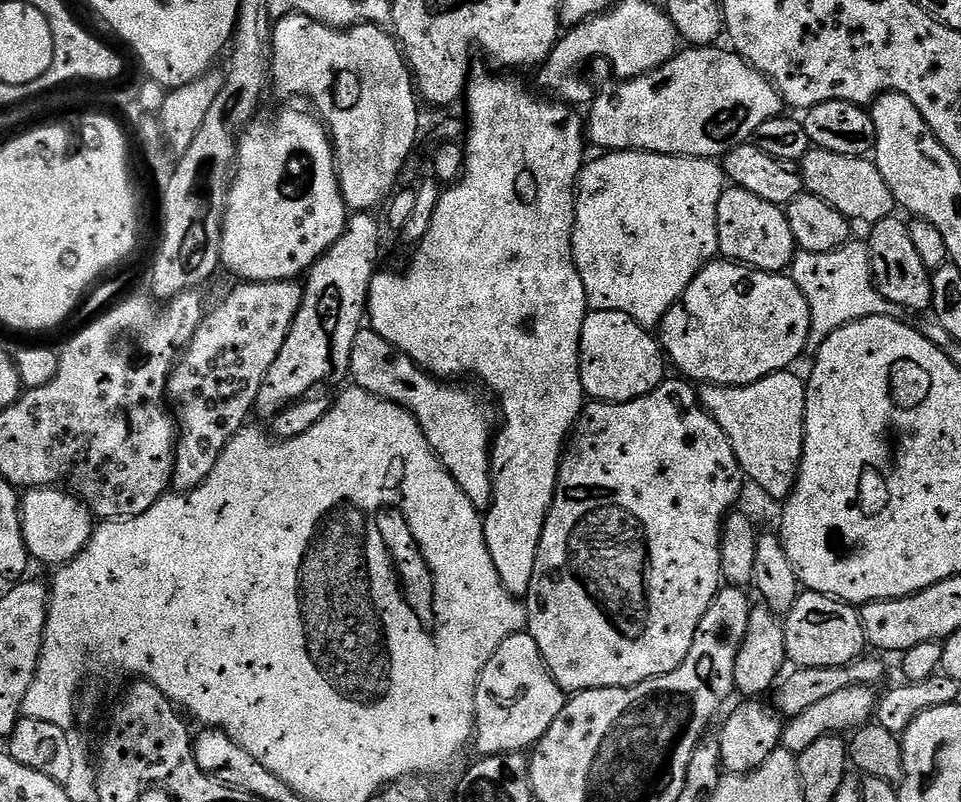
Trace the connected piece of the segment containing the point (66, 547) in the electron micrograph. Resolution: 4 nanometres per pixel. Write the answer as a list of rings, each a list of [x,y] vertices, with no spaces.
[[[29,488],[20,501],[22,534],[26,538],[29,557],[44,564],[63,566],[69,564],[90,542],[94,517],[83,500],[67,490],[54,488]]]

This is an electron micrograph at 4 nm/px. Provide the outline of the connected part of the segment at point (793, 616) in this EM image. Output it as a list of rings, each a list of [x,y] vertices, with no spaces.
[[[801,591],[782,623],[786,654],[796,668],[841,668],[865,655],[866,641],[859,611],[835,596]]]

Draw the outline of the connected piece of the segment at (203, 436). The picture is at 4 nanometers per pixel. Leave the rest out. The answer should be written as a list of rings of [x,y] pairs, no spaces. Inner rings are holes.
[[[291,280],[257,284],[240,282],[237,285],[225,294],[224,300],[205,311],[204,321],[198,330],[194,330],[168,379],[168,399],[178,425],[171,487],[180,494],[193,492],[199,484],[206,482],[206,474],[214,470],[218,458],[222,458],[222,450],[226,450],[240,429],[249,423],[248,415],[253,415],[258,390],[262,390],[262,382],[270,366],[274,366],[274,358],[278,358],[278,350],[282,350],[286,334],[290,334],[290,326],[304,297],[303,287]]]

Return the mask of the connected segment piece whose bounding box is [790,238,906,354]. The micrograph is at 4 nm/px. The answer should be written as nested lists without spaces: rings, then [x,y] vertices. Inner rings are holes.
[[[849,239],[838,250],[830,250],[826,254],[797,251],[790,265],[792,281],[802,290],[806,302],[810,306],[810,334],[808,335],[809,353],[815,354],[842,326],[850,322],[858,322],[862,318],[889,316],[895,320],[904,320],[906,310],[886,298],[876,288],[872,277],[872,263],[867,243],[863,239]]]

